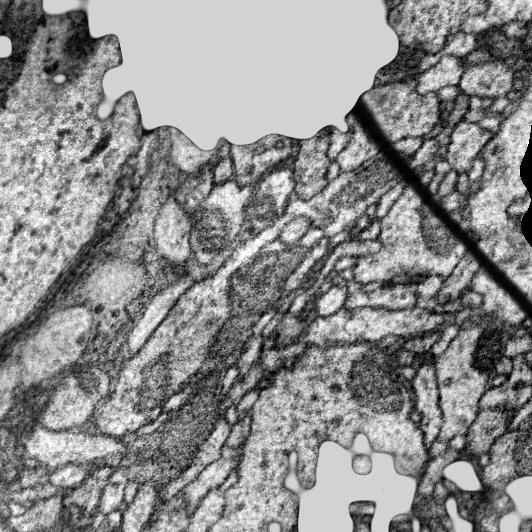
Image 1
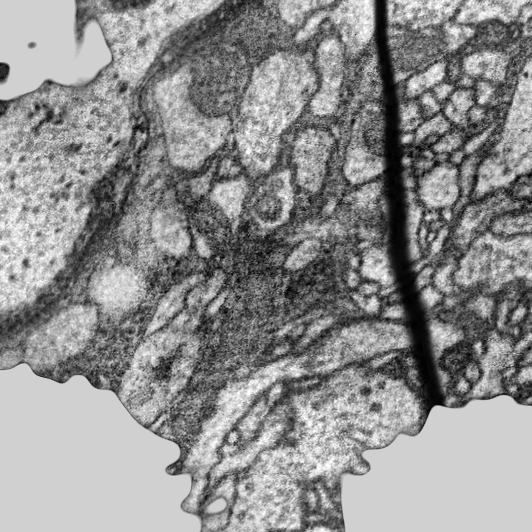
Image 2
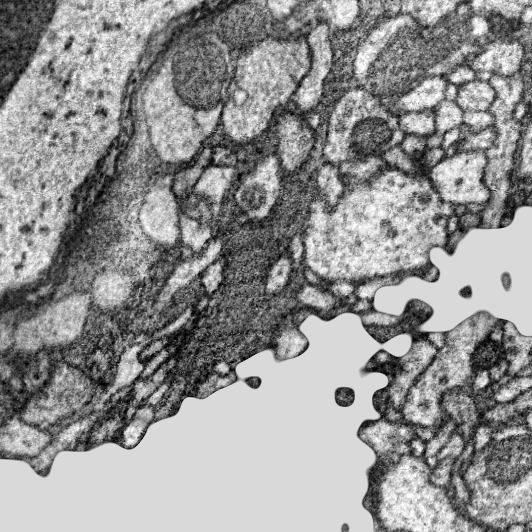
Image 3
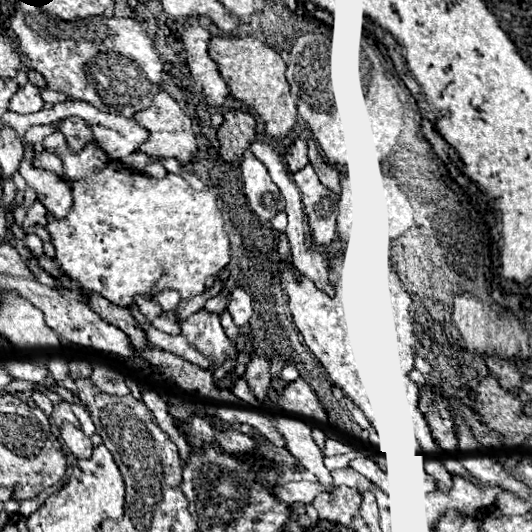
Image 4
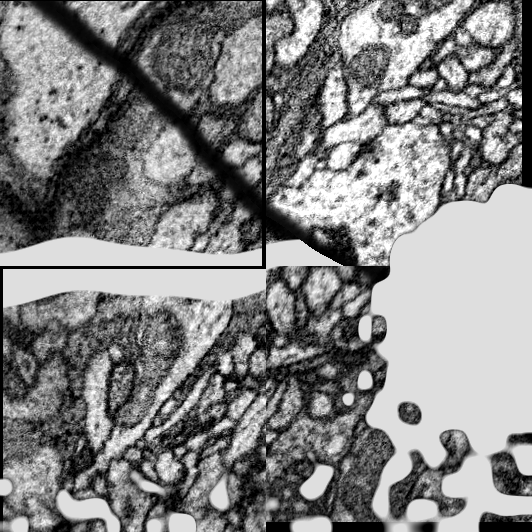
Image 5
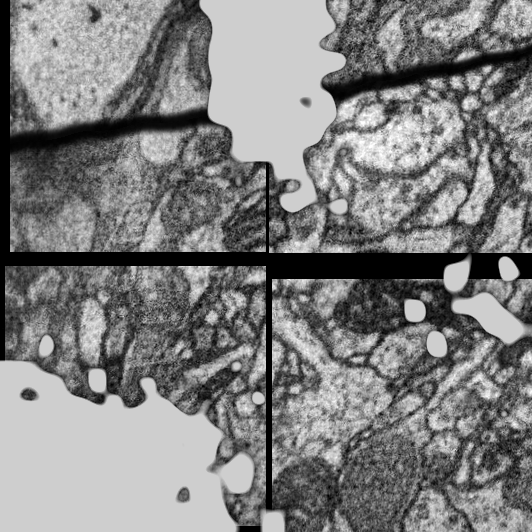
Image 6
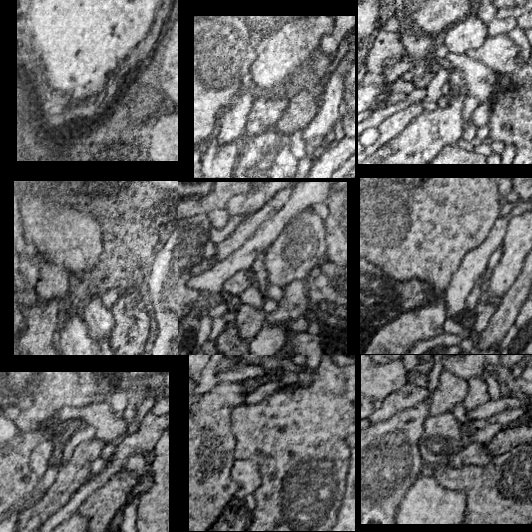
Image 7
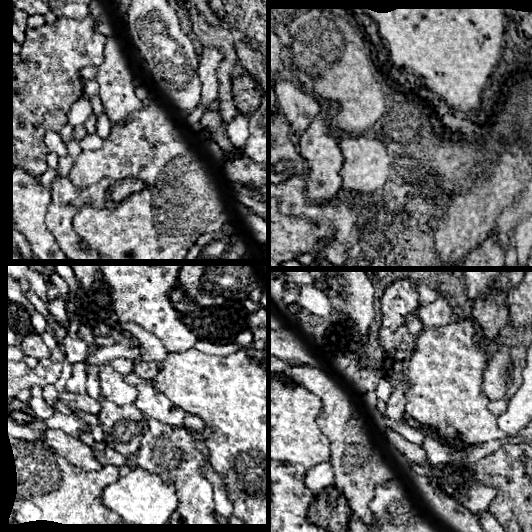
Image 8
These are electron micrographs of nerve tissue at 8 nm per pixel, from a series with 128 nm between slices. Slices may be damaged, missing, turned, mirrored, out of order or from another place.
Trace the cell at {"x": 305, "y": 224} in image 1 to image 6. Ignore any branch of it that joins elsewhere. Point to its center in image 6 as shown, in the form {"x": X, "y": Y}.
{"x": 286, "y": 480}

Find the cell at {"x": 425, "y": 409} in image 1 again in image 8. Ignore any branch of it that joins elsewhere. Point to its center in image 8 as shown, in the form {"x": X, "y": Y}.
{"x": 190, "y": 180}

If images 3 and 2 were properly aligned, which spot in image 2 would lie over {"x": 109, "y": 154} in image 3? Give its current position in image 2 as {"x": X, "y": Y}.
{"x": 117, "y": 154}

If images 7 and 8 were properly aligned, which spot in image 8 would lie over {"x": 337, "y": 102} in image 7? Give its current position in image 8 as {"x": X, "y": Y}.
{"x": 203, "y": 92}

